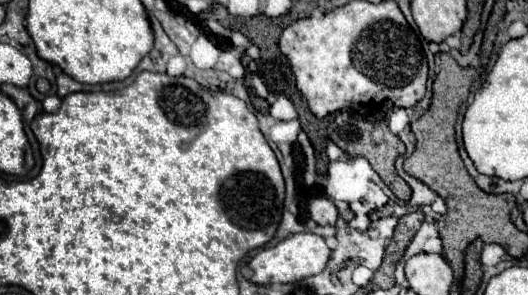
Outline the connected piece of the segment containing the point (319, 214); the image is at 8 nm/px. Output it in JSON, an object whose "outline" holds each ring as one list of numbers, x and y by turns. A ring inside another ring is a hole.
{"outline":[[326,196,316,197,310,201,308,208,309,218,318,225,334,225,338,219,336,205]]}

